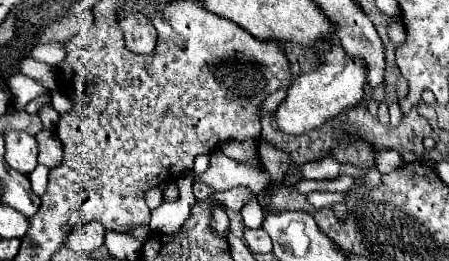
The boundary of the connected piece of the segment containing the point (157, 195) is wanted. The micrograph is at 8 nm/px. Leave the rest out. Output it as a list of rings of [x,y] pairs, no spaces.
[[[155,186],[155,188],[151,188],[151,190],[147,190],[147,196],[145,196],[145,202],[147,202],[147,206],[149,206],[149,210],[155,210],[161,202],[163,202],[163,192]]]

